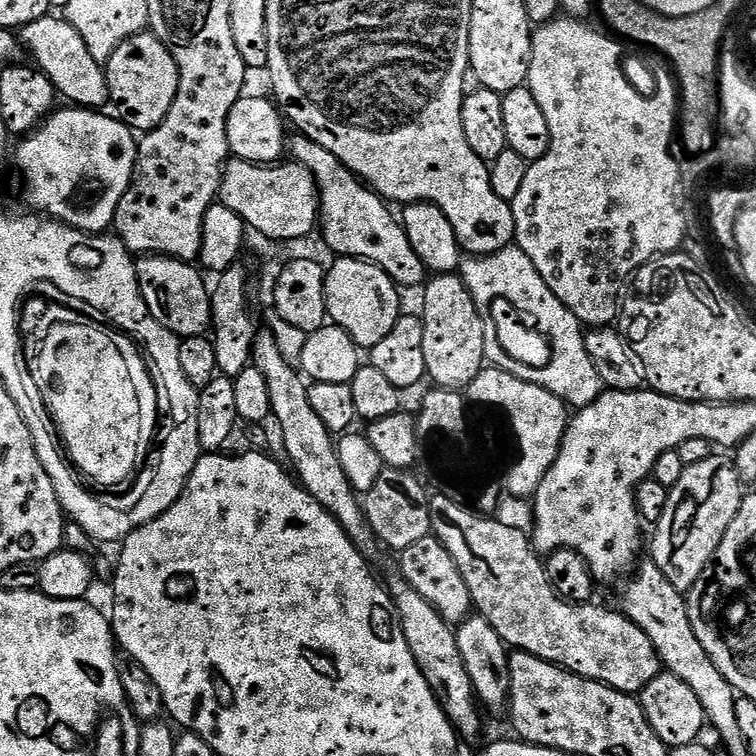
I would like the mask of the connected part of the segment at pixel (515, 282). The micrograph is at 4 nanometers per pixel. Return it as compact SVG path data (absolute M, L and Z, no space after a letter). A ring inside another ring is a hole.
M509 246L489 256L465 255L458 274L478 306L486 338L484 355L489 365L534 382L562 398L569 409L590 406L600 397L602 385L584 345L585 329L578 318L542 282L534 262L520 248Z

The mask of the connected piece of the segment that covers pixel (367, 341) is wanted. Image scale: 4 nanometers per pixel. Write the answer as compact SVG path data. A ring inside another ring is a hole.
M353 256L336 258L331 261L324 277L328 320L337 324L354 338L361 350L370 350L394 330L394 322L402 314L400 308L401 289L382 269L368 260L356 260Z

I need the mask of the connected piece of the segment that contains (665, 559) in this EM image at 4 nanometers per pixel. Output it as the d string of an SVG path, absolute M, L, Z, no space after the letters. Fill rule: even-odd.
M714 454L706 458L706 462L685 467L682 478L678 478L678 486L668 490L666 510L662 510L662 518L654 525L653 532L656 533L652 536L650 558L683 593L698 582L702 570L706 570L714 558L714 550L718 550L718 542L722 542L726 526L734 522L734 514L738 514L740 509L740 473L729 457L727 460L720 455L724 454Z

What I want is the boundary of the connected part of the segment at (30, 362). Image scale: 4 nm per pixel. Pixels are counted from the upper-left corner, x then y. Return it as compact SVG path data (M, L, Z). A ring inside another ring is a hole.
M44 286L39 290L41 291L41 298L48 304L42 305L36 312L36 325L33 326L32 333L30 333L29 336L27 333L26 339L24 340L24 358L26 366L30 370L30 374L36 383L36 389L40 392L40 403L46 409L47 415L50 417L51 423L54 425L55 431L62 441L62 447L69 461L71 461L81 473L84 471L98 487L112 488L113 494L120 496L124 492L123 484L143 466L144 459L148 456L148 447L152 444L152 435L156 432L156 396L158 400L157 381L150 371L149 361L142 355L141 349L131 336L125 336L123 332L109 326L107 323L96 324L96 320L92 320L91 310L81 310L76 306L68 306L72 308L63 308L60 303L65 303L66 297L62 290L58 290L51 286Z

